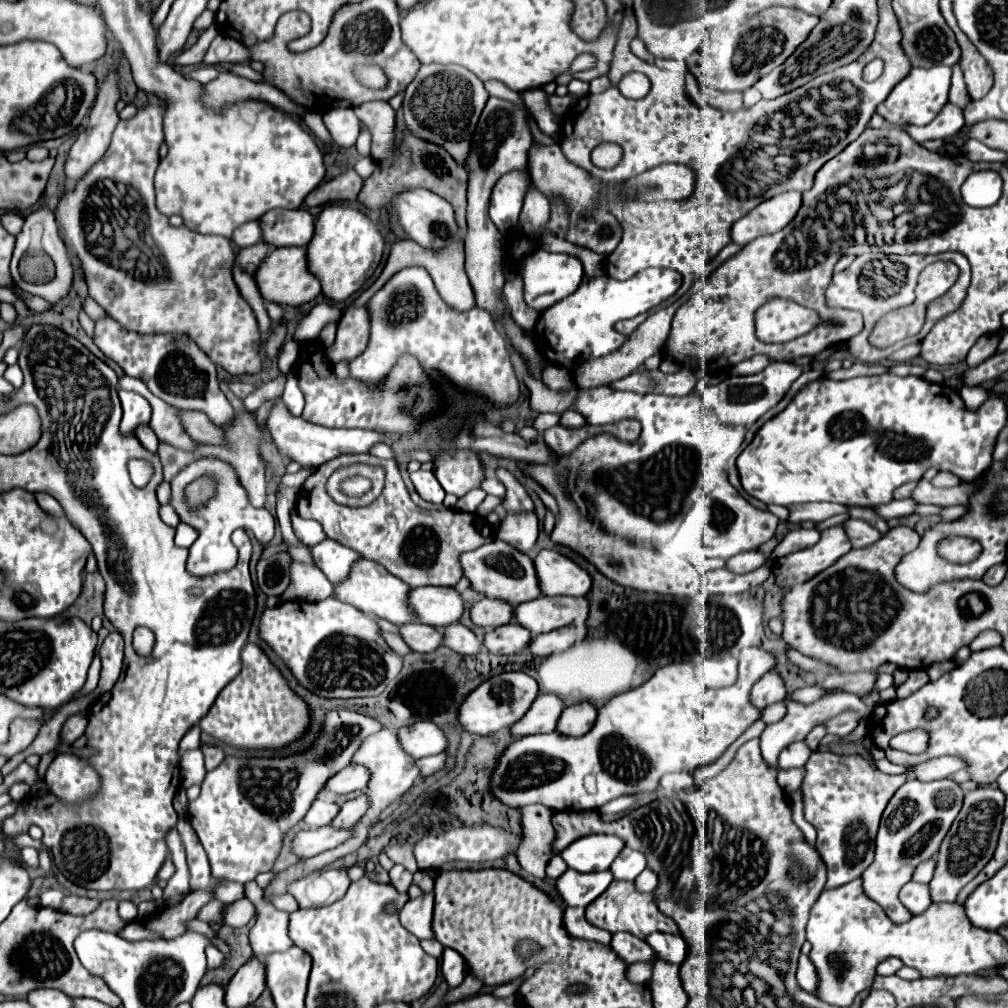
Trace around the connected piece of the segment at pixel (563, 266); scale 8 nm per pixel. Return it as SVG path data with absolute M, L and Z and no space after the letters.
M536 250L534 256L528 256L528 260L522 266L522 280L524 280L524 300L530 308L544 312L546 308L554 306L556 302L570 296L582 282L584 270L578 258L568 254L554 254L546 250Z

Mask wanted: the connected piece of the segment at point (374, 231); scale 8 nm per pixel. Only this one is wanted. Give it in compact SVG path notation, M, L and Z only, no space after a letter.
M330 204L318 216L312 242L308 242L306 248L308 270L320 280L322 294L326 298L344 302L354 292L358 292L372 276L382 260L382 252L384 238L366 214L348 204Z

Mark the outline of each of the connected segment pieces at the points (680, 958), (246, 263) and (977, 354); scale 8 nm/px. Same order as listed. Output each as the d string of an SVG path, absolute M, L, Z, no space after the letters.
M654 932L646 938L656 956L668 964L682 964L686 958L686 942L682 936Z
M266 242L248 246L248 248L240 250L240 254L238 254L238 264L242 266L242 270L244 270L246 274L254 274L256 268L258 268L258 264L266 258L268 250L270 250L270 246L268 246Z
M986 334L986 336L982 336L982 338L970 348L970 352L968 352L968 358L966 358L968 368L972 370L972 368L980 366L984 360L988 360L990 356L994 356L996 350L998 350L998 344L1000 344L1000 336L998 336L998 334Z

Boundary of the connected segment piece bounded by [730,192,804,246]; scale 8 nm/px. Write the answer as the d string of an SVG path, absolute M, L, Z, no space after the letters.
M780 192L778 196L764 200L744 218L740 218L730 232L730 238L738 246L746 246L750 240L774 234L788 226L802 206L804 192Z

